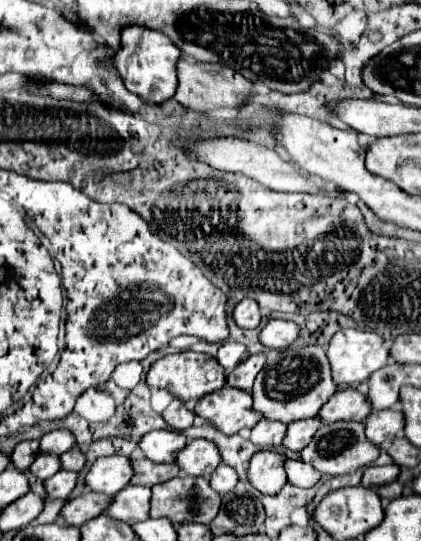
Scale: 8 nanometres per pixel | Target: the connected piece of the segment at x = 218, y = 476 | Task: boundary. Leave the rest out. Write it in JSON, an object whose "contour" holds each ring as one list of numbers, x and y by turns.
{"contour":[[220,464,220,466,214,470,212,478,210,478,210,486,212,486,218,494,230,492,230,490,236,486,236,482,238,482,236,472,234,472,230,466,226,466,226,464]]}

